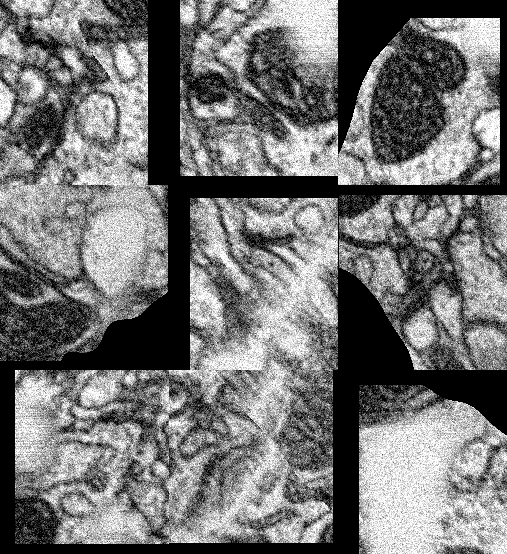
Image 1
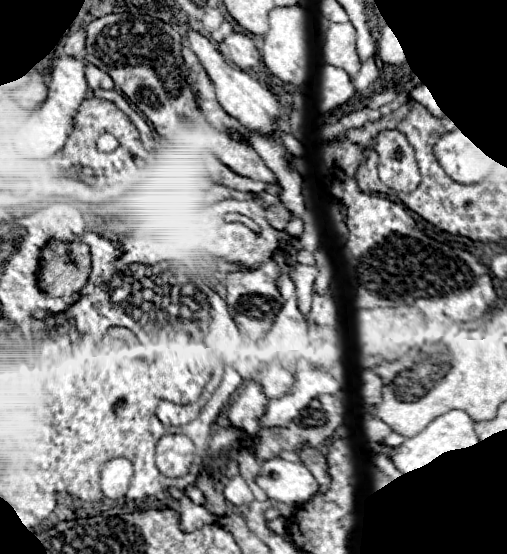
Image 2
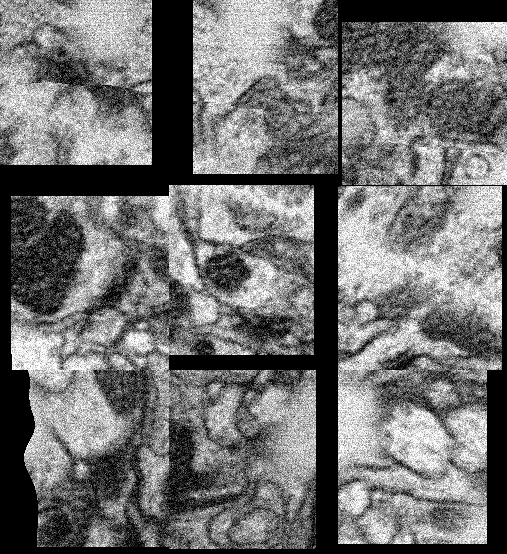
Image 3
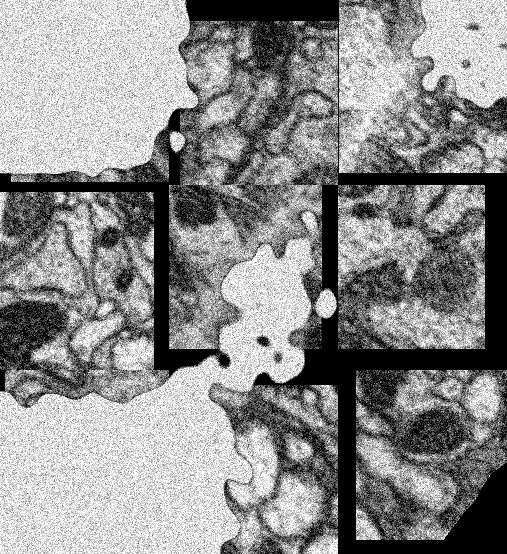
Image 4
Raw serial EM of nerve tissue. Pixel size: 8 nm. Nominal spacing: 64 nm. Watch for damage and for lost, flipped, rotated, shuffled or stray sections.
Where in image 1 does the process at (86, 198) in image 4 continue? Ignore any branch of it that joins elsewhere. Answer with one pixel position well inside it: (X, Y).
(98, 392)

